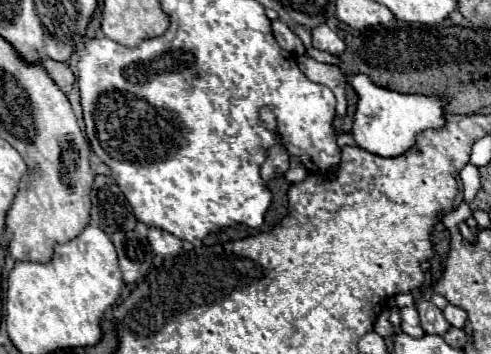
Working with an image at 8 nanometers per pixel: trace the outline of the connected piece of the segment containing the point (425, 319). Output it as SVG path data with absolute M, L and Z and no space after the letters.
M426 298L418 300L416 302L416 310L420 314L420 322L422 322L424 332L432 332L432 334L440 334L442 336L450 328L450 324L444 318L442 310L438 306L434 306L430 300L426 300Z

